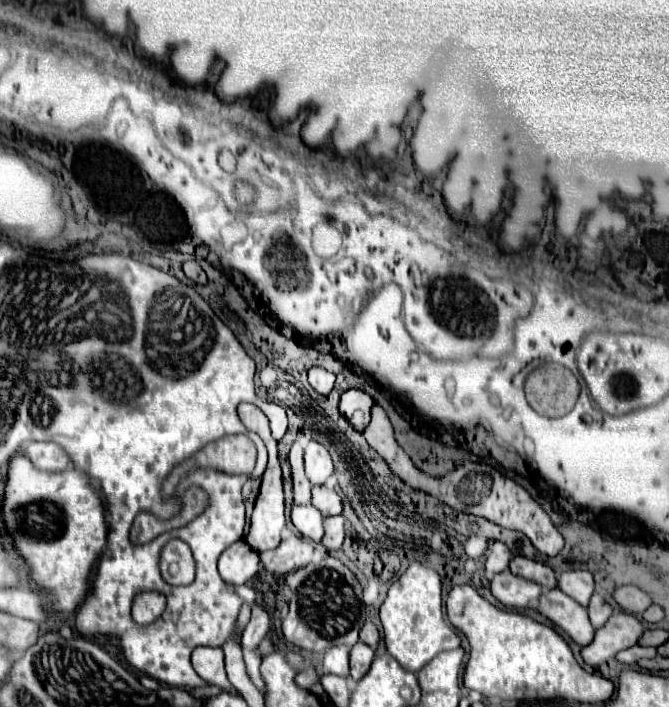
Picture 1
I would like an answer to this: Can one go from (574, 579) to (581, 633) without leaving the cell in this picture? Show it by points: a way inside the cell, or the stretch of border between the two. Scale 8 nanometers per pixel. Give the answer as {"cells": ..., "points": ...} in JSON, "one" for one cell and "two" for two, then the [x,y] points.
{"cells":"two","points":[[557,587],[560,588],[565,594],[567,594],[567,596],[573,598],[575,602],[578,602],[581,606],[586,607]]}

